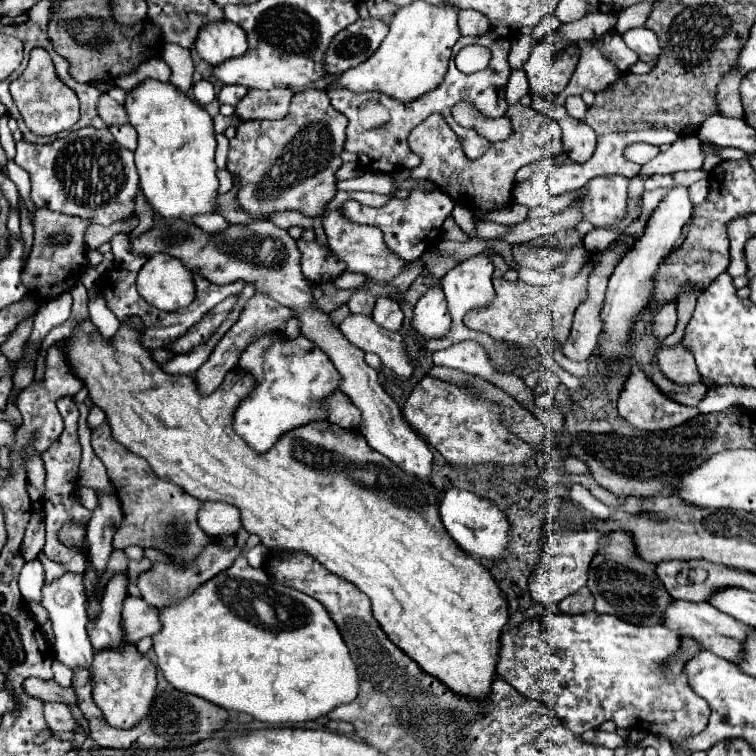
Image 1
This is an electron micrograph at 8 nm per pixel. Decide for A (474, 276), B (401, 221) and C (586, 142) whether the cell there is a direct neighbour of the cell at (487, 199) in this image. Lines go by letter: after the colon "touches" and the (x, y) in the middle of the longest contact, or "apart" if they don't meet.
A: apart
B: touches (448, 195)
C: touches (560, 137)

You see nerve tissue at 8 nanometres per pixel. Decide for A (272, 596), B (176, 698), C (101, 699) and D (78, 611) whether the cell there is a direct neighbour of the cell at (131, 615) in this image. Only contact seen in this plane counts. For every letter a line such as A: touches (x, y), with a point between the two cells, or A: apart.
A: touches (159, 621)
B: apart
C: touches (128, 642)
D: apart

